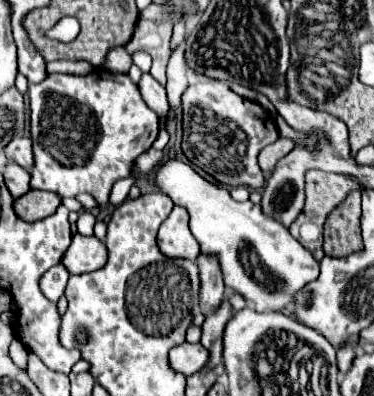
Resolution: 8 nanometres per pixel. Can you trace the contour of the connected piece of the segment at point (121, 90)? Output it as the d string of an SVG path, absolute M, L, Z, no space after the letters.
M104 68L86 76L48 74L40 84L30 84L30 134L34 144L34 168L30 170L30 188L56 192L74 198L80 192L94 196L98 206L108 204L116 180L130 176L136 158L146 152L158 136L158 116L146 106L138 86L128 74L112 74Z

